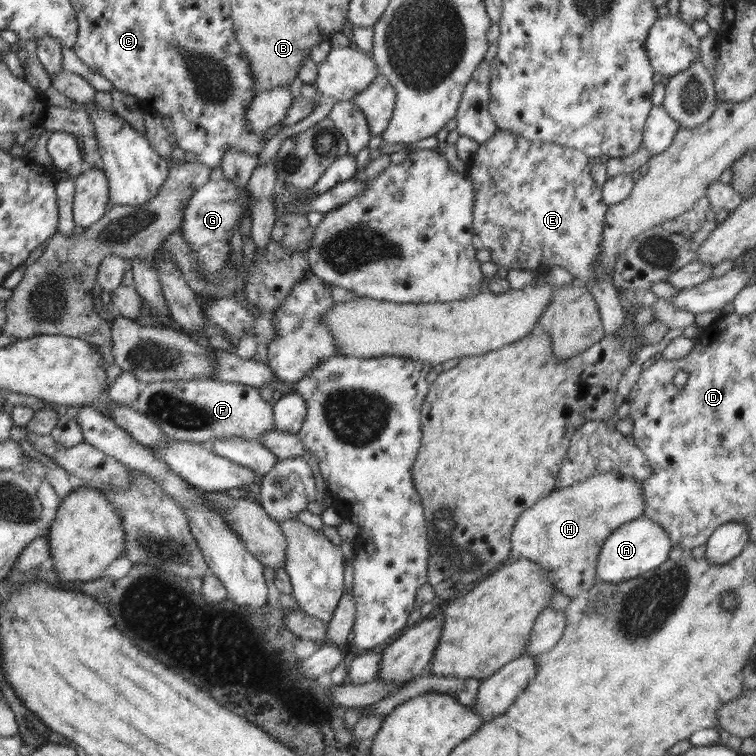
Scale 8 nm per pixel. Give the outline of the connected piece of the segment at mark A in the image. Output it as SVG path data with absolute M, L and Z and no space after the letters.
M642 516L621 527L610 534L602 545L597 560L597 575L600 580L607 583L620 583L636 578L643 572L658 568L669 558L672 549L671 539L658 524Z

